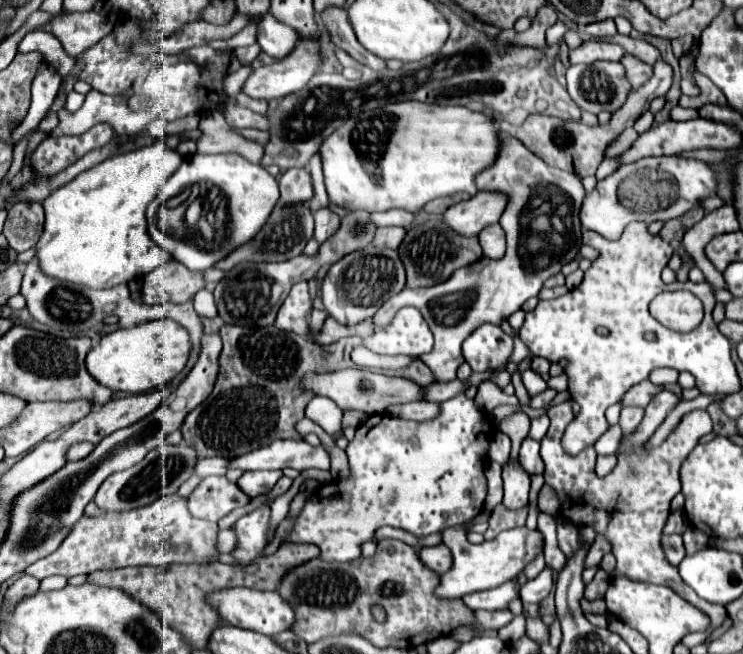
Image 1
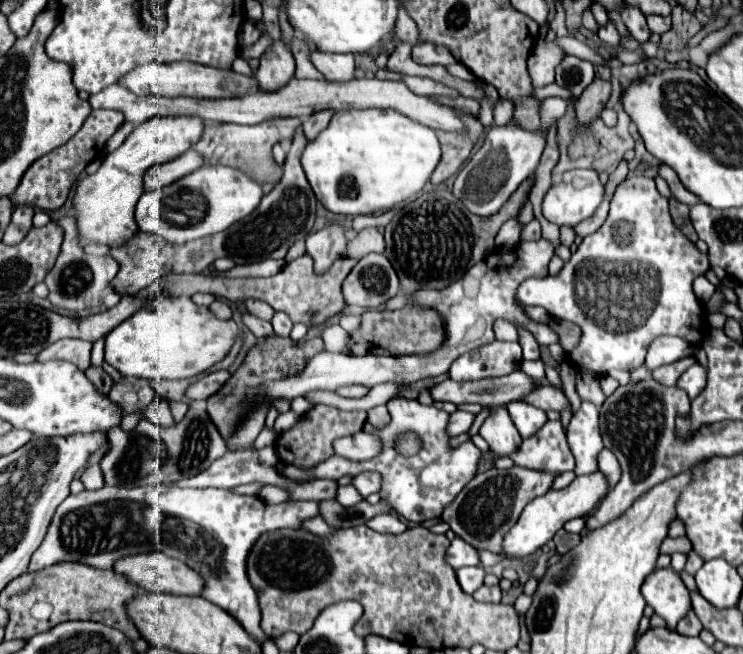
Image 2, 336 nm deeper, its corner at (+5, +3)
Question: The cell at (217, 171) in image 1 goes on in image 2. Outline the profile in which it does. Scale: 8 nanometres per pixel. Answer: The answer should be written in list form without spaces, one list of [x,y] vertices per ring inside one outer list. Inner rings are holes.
[[[203,166],[161,190],[143,192],[135,208],[135,220],[141,232],[157,234],[167,244],[179,246],[227,230],[243,216],[249,216],[261,198],[261,184],[251,180],[245,172],[229,166]]]

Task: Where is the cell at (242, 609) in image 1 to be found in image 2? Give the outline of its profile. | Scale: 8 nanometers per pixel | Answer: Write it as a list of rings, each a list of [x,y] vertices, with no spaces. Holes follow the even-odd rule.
[[[161,552],[129,556],[127,560],[119,560],[119,564],[115,564],[115,570],[127,574],[131,582],[135,582],[147,592],[201,596],[205,586],[199,572],[193,572],[181,560],[163,556]]]

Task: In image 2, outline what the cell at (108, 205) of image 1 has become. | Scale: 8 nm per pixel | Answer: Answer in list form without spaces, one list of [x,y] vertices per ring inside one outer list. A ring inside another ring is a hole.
[[[155,116],[139,124],[117,150],[105,156],[97,172],[79,180],[73,196],[73,216],[79,232],[79,244],[105,244],[109,248],[119,248],[129,242],[139,232],[133,210],[139,196],[145,192],[143,178],[147,170],[155,164],[163,164],[175,156],[181,156],[199,140],[201,132],[203,122],[185,116]]]

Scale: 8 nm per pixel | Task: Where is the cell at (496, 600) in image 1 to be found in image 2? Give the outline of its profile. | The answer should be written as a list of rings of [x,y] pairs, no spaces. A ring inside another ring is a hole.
[[[471,566],[471,568],[457,570],[457,580],[459,580],[463,592],[467,592],[467,594],[473,594],[477,588],[481,588],[483,578],[485,578],[485,570],[481,566]]]

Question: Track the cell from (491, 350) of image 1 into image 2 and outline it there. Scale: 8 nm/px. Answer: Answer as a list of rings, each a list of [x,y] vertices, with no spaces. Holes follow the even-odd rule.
[[[493,340],[489,344],[483,344],[481,348],[475,348],[459,356],[451,364],[449,376],[459,382],[461,380],[481,380],[481,378],[511,374],[519,366],[521,366],[519,342]]]

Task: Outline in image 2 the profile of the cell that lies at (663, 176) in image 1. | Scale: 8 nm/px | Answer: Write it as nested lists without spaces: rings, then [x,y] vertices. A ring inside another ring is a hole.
[[[569,170],[543,200],[543,216],[557,226],[577,226],[591,218],[605,198],[605,186],[595,170]]]

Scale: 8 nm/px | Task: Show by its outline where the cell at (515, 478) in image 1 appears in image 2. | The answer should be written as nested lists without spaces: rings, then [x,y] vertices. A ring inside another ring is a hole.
[[[505,406],[497,408],[483,422],[479,434],[485,438],[491,452],[495,452],[501,458],[515,454],[521,446],[521,436],[517,432],[517,428],[511,424],[511,418],[509,418],[509,412]]]

